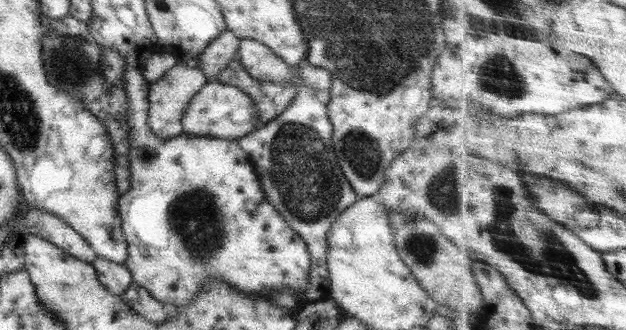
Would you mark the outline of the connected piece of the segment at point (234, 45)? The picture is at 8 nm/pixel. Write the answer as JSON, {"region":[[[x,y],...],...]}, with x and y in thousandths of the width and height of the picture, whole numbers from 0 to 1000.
{"region":[[[356,100],[315,170],[321,188],[318,209],[332,245],[348,242],[351,218],[379,170],[382,130],[383,118],[374,103]]]}

